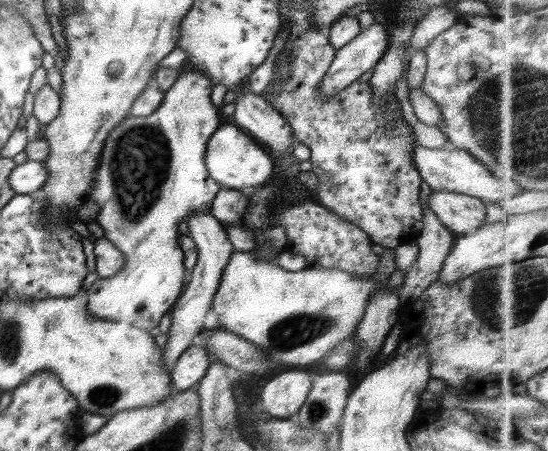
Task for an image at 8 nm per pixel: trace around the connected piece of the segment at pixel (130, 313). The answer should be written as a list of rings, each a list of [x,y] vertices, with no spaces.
[[[189,66],[174,86],[164,92],[157,111],[144,117],[127,116],[105,138],[97,171],[91,179],[88,200],[101,209],[94,221],[105,230],[104,237],[123,252],[125,263],[111,277],[98,276],[85,294],[87,311],[99,319],[123,319],[141,330],[156,332],[163,315],[172,310],[184,291],[188,272],[177,227],[191,214],[209,212],[215,196],[223,188],[210,177],[205,165],[207,144],[220,128],[219,108],[215,108],[210,100],[212,87],[213,84],[201,72]]]

